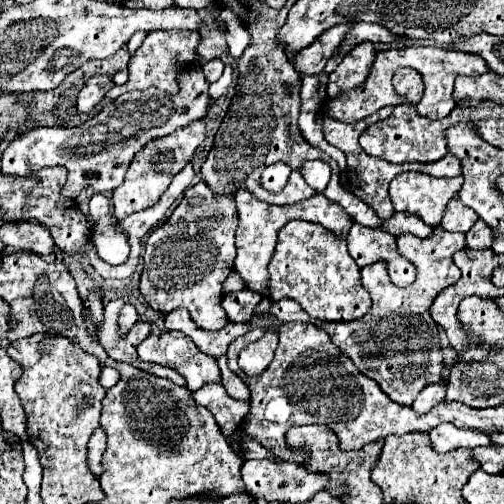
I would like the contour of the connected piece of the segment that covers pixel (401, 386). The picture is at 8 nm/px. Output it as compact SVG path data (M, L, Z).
M437 226L429 238L417 238L413 234L397 236L397 248L399 254L417 268L417 280L411 286L395 286L389 280L385 262L375 262L361 270L361 282L369 288L373 300L371 312L353 322L317 320L317 326L329 330L335 346L347 354L363 374L375 380L393 402L411 406L425 384L441 380L443 356L439 346L439 328L429 314L429 306L439 292L461 278L451 256L465 248L465 234L443 232L443 228Z

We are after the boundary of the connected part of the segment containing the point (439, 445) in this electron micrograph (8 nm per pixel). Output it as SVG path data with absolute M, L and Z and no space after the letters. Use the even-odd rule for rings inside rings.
M439 424L437 428L431 430L429 434L431 444L435 452L451 452L455 448L477 448L477 446L491 446L493 442L487 440L485 432L475 432L475 430L461 430L453 424Z

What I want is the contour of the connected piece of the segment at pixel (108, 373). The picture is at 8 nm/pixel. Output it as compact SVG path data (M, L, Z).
M105 366L103 370L101 370L101 384L105 386L105 388L111 388L113 384L117 384L119 382L119 372L115 370L115 368L109 368L109 366Z

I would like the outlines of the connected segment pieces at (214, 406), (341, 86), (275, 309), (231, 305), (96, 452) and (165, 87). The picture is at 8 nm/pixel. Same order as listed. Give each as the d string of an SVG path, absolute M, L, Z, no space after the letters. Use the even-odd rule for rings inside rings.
M211 382L211 384L205 384L203 388L195 390L193 400L197 404L205 406L215 416L215 420L227 440L231 440L235 434L239 434L243 416L247 416L247 412L249 412L249 404L227 396L221 382Z
M371 42L357 44L345 58L343 62L329 74L329 84L327 84L327 96L335 98L351 88L357 88L365 82L371 64L375 60L375 46Z
M279 300L279 302L271 302L271 308L265 312L265 316L271 316L275 318L279 324L285 324L285 322L315 322L311 316L305 314L305 310L295 302L295 300Z
M243 288L239 292L231 292L231 296L223 298L223 308L229 316L229 322L249 322L255 314L255 306L263 300L261 294Z
M97 428L89 440L89 470L95 474L95 476L101 476L103 474L103 466L101 466L101 454L105 452L105 434L103 434L103 428Z
M149 32L149 36L145 38L143 46L135 52L135 56L129 62L129 82L123 86L113 86L107 92L109 100L115 100L119 94L129 92L129 90L139 90L139 88L149 88L155 86L167 94L177 94L179 86L177 86L177 72L193 66L191 62L195 62L195 48L199 44L199 34L197 32Z

